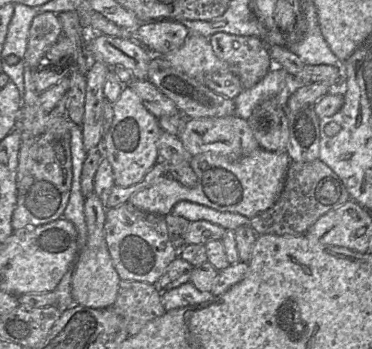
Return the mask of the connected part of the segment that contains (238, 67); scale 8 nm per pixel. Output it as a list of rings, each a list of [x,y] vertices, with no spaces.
[[[218,32],[208,39],[215,55],[230,64],[243,89],[253,87],[274,66],[268,46],[255,36]]]

